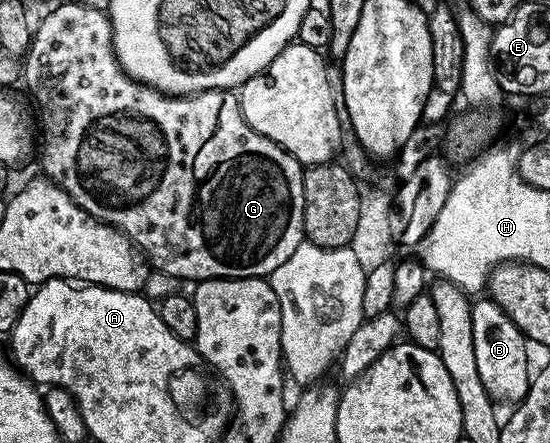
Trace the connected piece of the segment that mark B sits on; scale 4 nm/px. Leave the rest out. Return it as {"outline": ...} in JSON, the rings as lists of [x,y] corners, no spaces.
{"outline":[[[483,297],[472,306],[472,345],[476,345],[476,366],[480,372],[480,381],[484,381],[484,389],[490,398],[499,404],[521,403],[528,393],[532,378],[530,359],[526,356],[528,340],[522,330],[489,297]]]}

